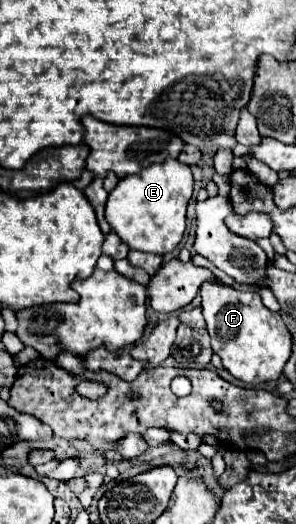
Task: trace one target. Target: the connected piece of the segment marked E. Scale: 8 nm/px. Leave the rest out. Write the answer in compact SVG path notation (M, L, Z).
M179 160L153 164L139 174L129 174L117 182L105 204L105 218L111 230L131 250L169 254L177 248L185 232L185 210L193 194L193 176L189 166Z

